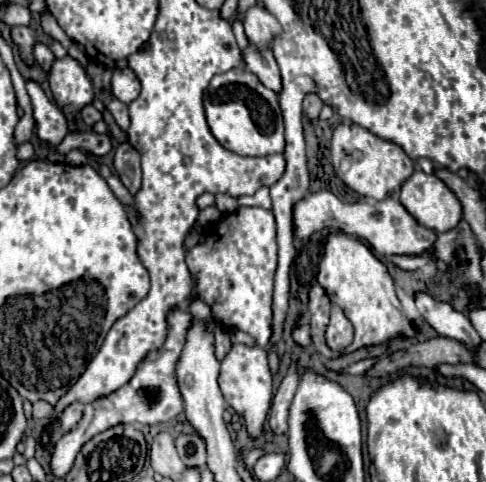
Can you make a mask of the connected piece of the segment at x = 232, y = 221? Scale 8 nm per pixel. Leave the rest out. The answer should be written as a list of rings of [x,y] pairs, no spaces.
[[[238,207],[234,213],[224,215],[206,235],[204,245],[196,245],[186,253],[186,263],[190,273],[198,279],[198,295],[210,305],[214,319],[222,327],[236,327],[246,331],[256,339],[260,347],[266,347],[272,337],[272,293],[274,275],[278,267],[278,247],[276,247],[276,223],[272,211],[260,207]]]

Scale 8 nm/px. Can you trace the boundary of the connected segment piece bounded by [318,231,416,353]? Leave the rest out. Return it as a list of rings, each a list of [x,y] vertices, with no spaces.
[[[334,231],[326,237],[324,257],[318,265],[318,283],[328,293],[330,301],[334,301],[354,325],[354,343],[346,347],[344,353],[352,353],[360,347],[386,343],[396,335],[416,335],[414,327],[400,313],[400,301],[396,297],[394,281],[386,265],[358,237],[346,235],[342,231]]]

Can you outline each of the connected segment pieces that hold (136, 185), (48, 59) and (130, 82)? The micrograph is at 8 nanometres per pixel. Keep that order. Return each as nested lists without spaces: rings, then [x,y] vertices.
[[[120,143],[116,147],[116,157],[114,157],[114,169],[124,183],[124,187],[136,195],[142,185],[142,169],[140,169],[140,155],[130,143]]]
[[[36,41],[36,43],[34,43],[34,49],[32,49],[32,55],[34,55],[36,63],[40,63],[40,65],[42,65],[42,69],[46,69],[46,71],[48,71],[48,67],[52,65],[54,53],[52,53],[46,45],[42,45],[40,41]]]
[[[128,67],[114,69],[112,91],[114,91],[116,99],[120,99],[122,103],[130,103],[132,99],[136,99],[140,95],[140,81],[138,81],[136,73]]]

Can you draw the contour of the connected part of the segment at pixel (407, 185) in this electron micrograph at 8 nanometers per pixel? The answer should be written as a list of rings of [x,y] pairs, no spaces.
[[[416,171],[404,181],[400,203],[426,229],[434,233],[450,231],[462,219],[462,207],[456,195],[436,177]]]

